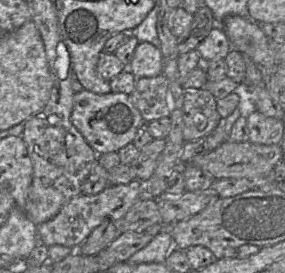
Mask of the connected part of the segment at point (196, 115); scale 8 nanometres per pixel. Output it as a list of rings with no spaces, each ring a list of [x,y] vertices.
[[[206,89],[187,90],[184,95],[183,137],[185,142],[209,135],[220,123],[216,98]]]

